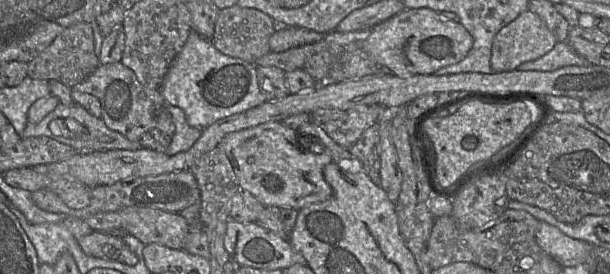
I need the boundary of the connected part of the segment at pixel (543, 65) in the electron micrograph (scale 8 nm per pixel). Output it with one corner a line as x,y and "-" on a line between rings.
565,41
558,42
551,51
541,58
520,64
516,70
555,71
571,65
590,66
591,64

